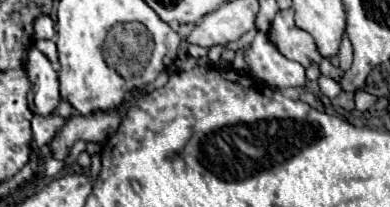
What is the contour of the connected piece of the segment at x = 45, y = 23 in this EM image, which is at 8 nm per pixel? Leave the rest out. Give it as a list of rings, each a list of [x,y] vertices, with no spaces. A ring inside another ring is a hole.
[[[41,16],[35,20],[35,40],[39,38],[55,38],[55,24],[51,16]]]

